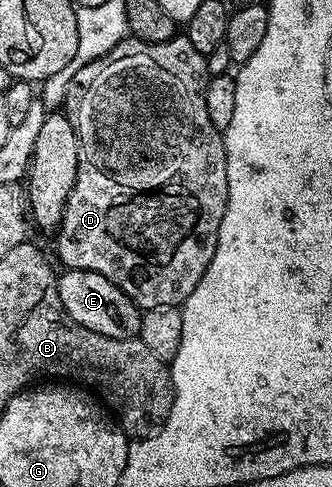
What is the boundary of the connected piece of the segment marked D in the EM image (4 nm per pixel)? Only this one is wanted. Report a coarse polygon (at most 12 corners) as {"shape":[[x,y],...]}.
{"shape":[[187,36],[86,64],[54,237],[180,306],[228,207]]}

